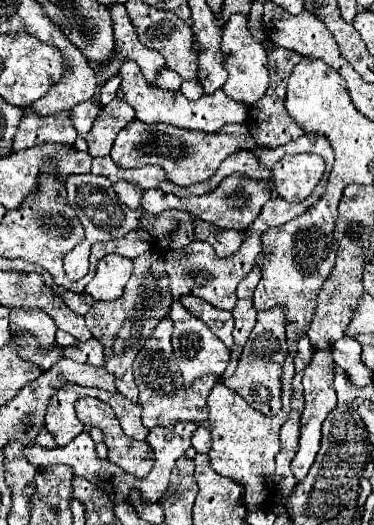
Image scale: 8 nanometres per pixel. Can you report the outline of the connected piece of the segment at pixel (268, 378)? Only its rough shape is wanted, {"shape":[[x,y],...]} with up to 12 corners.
{"shape":[[285,309],[257,315],[223,385],[253,409],[281,409]]}

